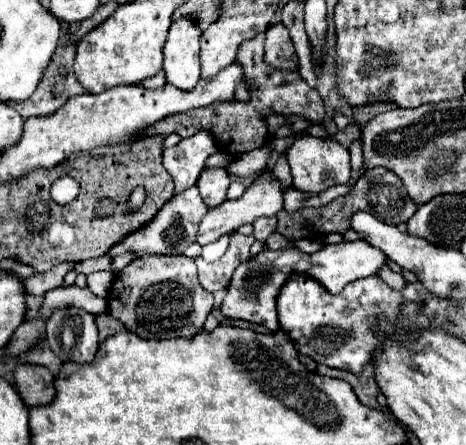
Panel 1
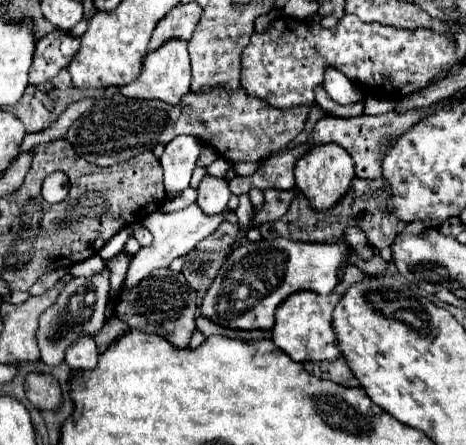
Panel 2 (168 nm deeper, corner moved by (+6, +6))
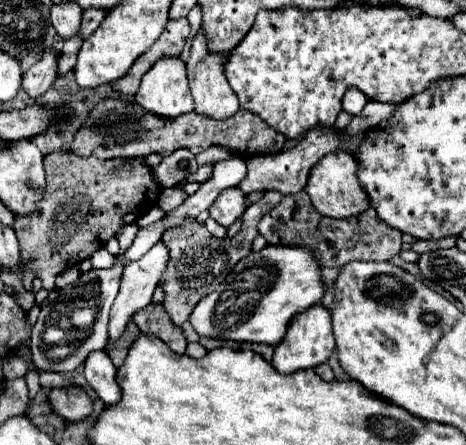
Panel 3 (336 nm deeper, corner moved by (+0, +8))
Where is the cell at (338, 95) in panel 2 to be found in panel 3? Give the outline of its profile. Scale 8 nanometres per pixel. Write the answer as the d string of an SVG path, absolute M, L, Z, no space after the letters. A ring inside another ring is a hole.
M352 88L350 92L344 94L344 110L346 110L348 114L352 114L352 116L360 114L360 110L364 108L366 102L368 102L366 96L362 96L360 90L356 90L356 88Z

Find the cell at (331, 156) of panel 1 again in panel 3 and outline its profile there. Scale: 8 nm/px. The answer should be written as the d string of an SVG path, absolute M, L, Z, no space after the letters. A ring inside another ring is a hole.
M334 152L334 154L326 154L310 172L308 178L308 186L306 192L314 204L314 208L328 218L348 218L348 216L358 216L360 212L364 212L364 208L368 206L366 194L362 184L356 178L356 160L352 154L348 152Z

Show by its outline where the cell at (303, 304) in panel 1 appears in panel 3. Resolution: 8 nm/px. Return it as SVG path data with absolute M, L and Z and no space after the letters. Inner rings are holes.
M320 304L308 308L306 312L302 312L288 328L286 338L282 340L282 344L276 346L274 350L274 358L272 358L272 366L280 372L280 374L292 374L296 370L304 370L304 368L316 368L318 364L324 364L328 360L328 356L334 352L334 334L332 334L332 316L328 314L328 310Z

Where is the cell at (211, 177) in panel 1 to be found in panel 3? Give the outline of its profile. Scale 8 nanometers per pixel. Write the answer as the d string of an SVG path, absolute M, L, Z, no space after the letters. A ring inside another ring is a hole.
M228 188L228 190L224 190L224 192L216 198L216 202L212 204L210 216L212 216L218 224L222 224L222 226L228 228L228 226L232 226L236 220L242 218L242 214L244 214L246 208L248 208L248 206L246 206L246 194L240 192L238 188Z

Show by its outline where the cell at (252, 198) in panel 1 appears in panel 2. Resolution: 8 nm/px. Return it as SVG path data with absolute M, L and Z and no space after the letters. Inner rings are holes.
M198 204L194 206L188 206L180 212L174 212L174 214L160 214L160 212L152 212L144 224L146 228L154 234L154 242L146 248L140 248L140 252L134 256L134 260L130 262L130 268L128 268L128 274L126 274L126 280L124 280L124 286L136 286L142 278L150 276L152 270L156 268L162 268L162 266L170 266L170 262L178 256L184 256L188 254L190 250L194 250L194 246L208 238L210 234L214 234L214 230L218 230L218 226L226 220L226 214L230 214L230 210L222 212L222 214L202 214L202 208Z

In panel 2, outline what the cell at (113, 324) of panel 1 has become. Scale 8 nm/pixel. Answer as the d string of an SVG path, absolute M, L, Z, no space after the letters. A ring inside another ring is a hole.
M116 316L108 318L104 322L104 326L102 326L102 330L98 332L98 336L94 336L96 346L98 346L98 352L104 352L108 348L108 344L114 342L116 338L120 338L126 330L128 330L128 326L120 318L116 318Z

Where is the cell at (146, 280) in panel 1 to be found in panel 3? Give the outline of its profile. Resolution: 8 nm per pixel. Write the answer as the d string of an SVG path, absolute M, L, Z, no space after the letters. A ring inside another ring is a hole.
M150 304L144 310L136 312L134 318L136 326L144 332L144 334L152 334L156 338L160 338L172 352L182 354L186 350L186 338L182 328L176 328L170 322L170 316L166 314L162 304Z

